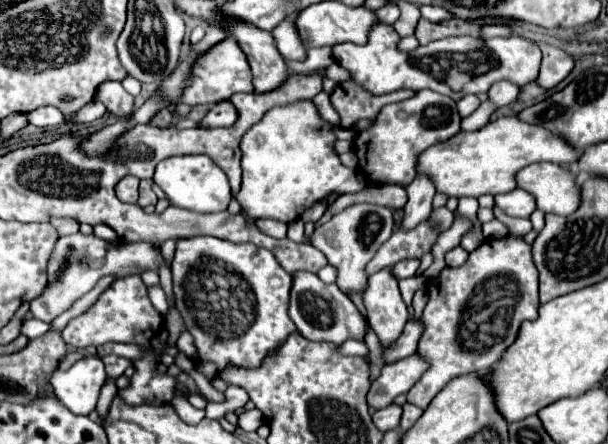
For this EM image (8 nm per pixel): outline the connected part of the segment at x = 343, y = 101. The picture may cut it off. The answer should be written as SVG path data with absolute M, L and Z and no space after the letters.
M346 80L336 86L336 90L330 94L330 100L342 118L342 128L352 128L362 118L374 118L382 106L390 102L402 102L414 94L414 90L398 90L392 94L374 96L362 90L362 86L354 80Z

